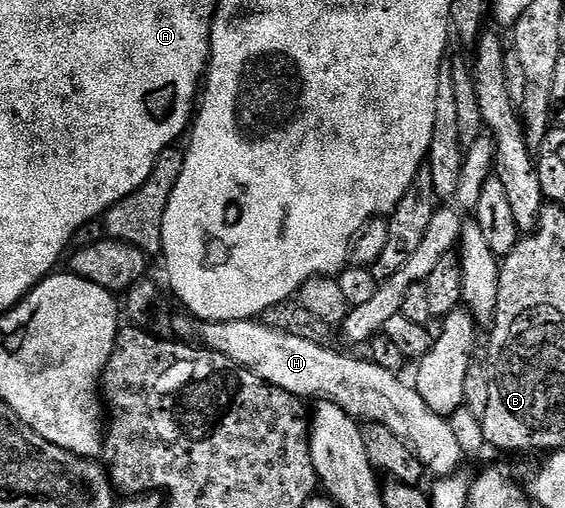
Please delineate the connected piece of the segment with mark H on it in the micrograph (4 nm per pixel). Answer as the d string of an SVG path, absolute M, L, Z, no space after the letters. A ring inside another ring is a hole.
M194 317L179 318L175 322L175 330L180 339L191 340L196 334L200 338L206 349L216 353L224 354L233 364L253 372L261 380L265 380L270 386L281 388L285 392L294 394L297 398L304 400L328 400L337 404L341 409L350 414L356 420L366 420L367 422L379 422L389 432L393 432L401 440L405 440L407 445L415 451L415 455L423 461L424 467L431 470L435 476L451 476L462 464L465 458L465 451L461 444L457 444L457 436L453 436L453 428L446 417L438 415L425 404L421 396L415 390L410 381L402 382L400 375L393 371L377 365L366 357L354 358L351 354L342 354L339 350L330 350L327 346L322 346L315 338L302 338L296 334L289 334L285 330L274 330L263 325L259 320L248 320L245 322L205 322L196 321Z

